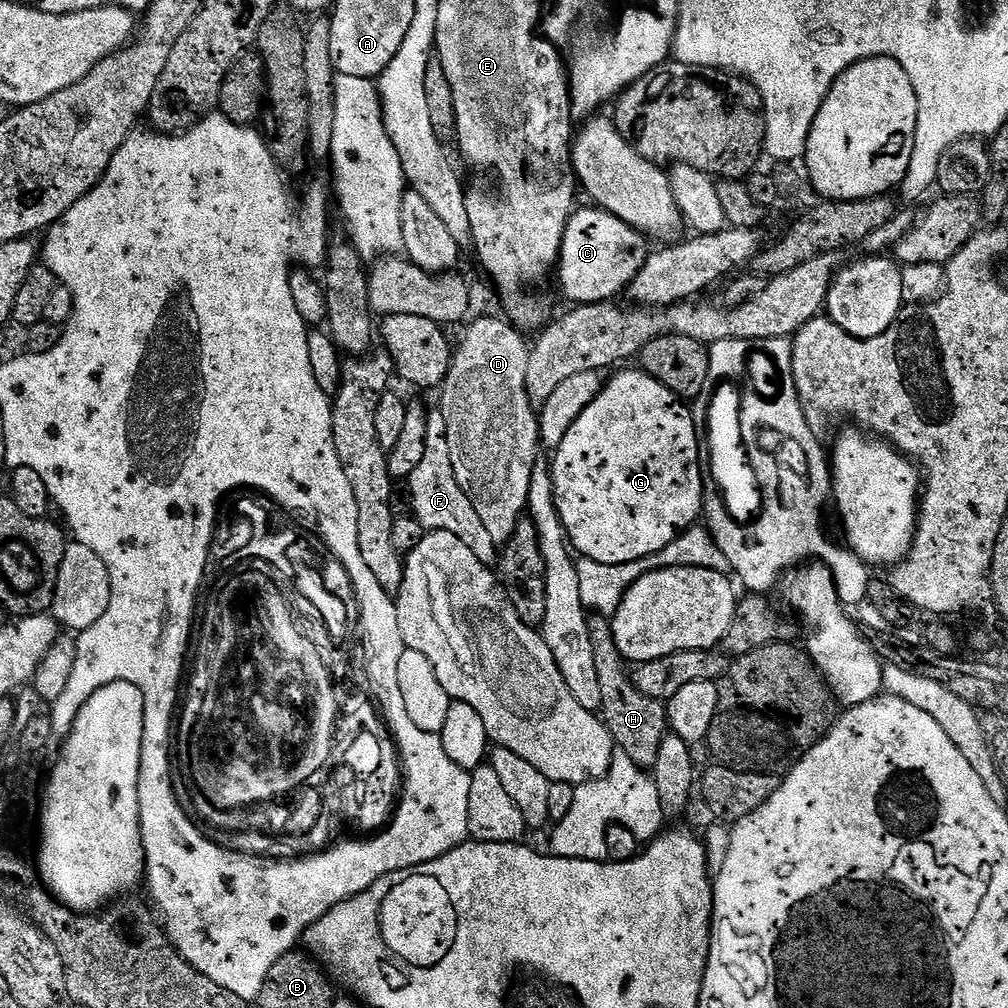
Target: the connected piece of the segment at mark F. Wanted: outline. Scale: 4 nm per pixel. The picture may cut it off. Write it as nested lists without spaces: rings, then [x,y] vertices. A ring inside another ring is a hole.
[[[438,410],[428,412],[428,429],[426,430],[426,452],[422,457],[422,462],[418,462],[418,470],[409,476],[406,481],[408,492],[412,495],[411,515],[414,516],[421,526],[428,532],[449,532],[454,534],[454,538],[466,542],[470,550],[474,550],[474,555],[480,559],[483,564],[492,566],[498,560],[498,545],[494,538],[490,538],[490,533],[486,531],[486,525],[482,518],[478,518],[478,510],[470,506],[470,498],[462,494],[462,486],[458,486],[458,478],[454,478],[454,466],[450,466],[450,446],[446,443],[446,418]]]

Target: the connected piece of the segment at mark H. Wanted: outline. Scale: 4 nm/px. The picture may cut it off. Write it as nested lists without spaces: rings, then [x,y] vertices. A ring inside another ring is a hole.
[[[589,615],[588,634],[594,646],[594,666],[598,670],[598,686],[602,686],[602,706],[599,715],[610,730],[617,749],[625,752],[643,769],[651,770],[658,762],[658,748],[669,731],[668,710],[659,700],[652,700],[634,686],[626,661],[616,648],[612,626],[607,616]]]

